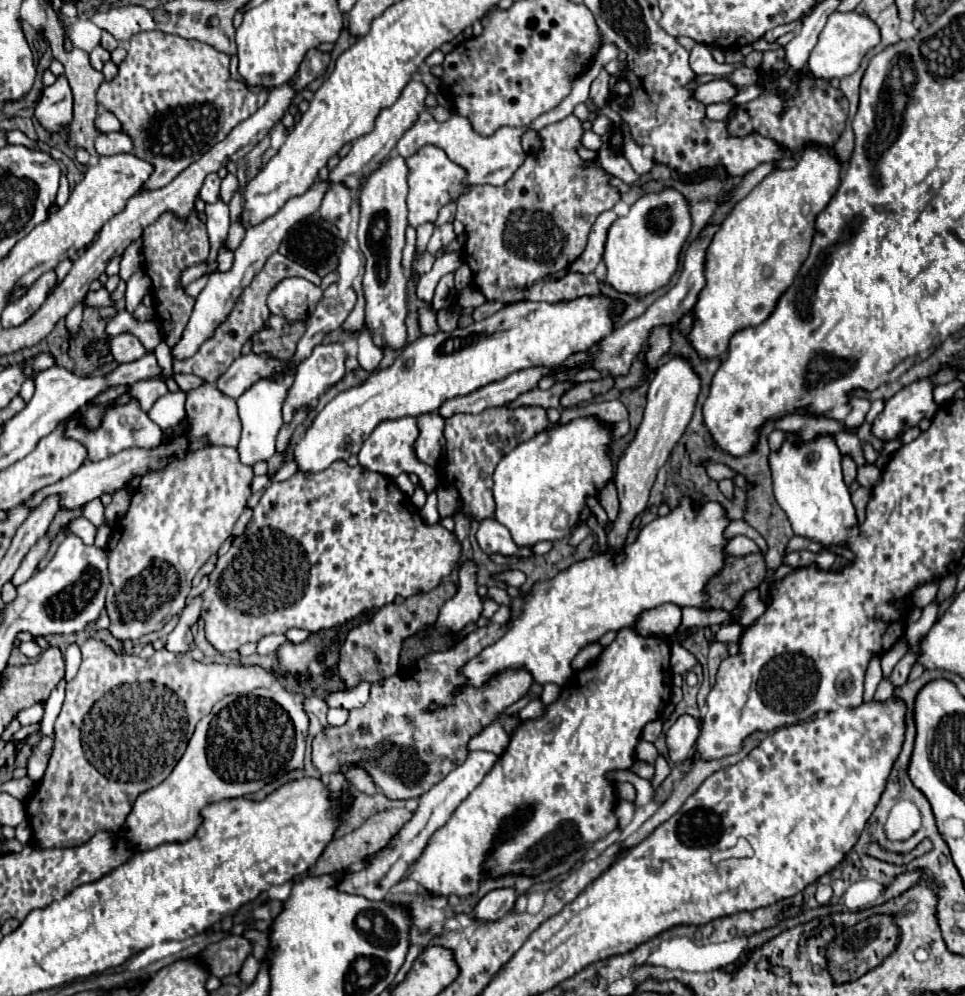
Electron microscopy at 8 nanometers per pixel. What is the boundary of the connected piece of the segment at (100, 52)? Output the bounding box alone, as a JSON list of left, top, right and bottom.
[90,45,110,71]

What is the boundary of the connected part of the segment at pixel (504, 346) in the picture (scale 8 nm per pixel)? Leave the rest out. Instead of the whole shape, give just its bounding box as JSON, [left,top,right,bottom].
[294,295,612,475]

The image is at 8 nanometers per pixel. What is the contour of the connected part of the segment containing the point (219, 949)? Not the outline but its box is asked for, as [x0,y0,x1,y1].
[198,935,254,979]

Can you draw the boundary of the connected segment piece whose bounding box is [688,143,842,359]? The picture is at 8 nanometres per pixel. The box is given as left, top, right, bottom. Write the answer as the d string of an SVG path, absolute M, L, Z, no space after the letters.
M810 143L790 153L790 157L796 161L796 165L790 169L776 167L768 177L764 177L742 201L734 205L734 209L722 221L720 231L714 235L714 241L710 243L706 253L706 287L694 305L694 327L688 335L690 345L704 359L726 353L728 341L736 331L758 325L772 313L778 297L792 285L802 261L808 257L816 215L838 191L842 165L834 149Z

